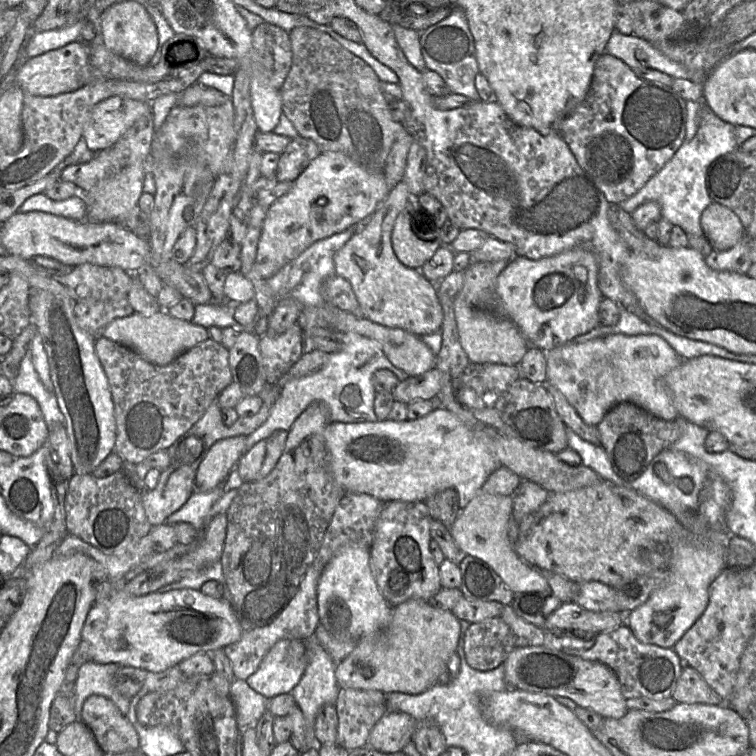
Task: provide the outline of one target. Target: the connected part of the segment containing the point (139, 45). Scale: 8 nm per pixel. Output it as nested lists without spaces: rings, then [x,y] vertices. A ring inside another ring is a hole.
[[[124,1],[110,6],[100,17],[104,45],[124,59],[146,67],[158,48],[158,33],[155,22],[146,8],[135,1]]]

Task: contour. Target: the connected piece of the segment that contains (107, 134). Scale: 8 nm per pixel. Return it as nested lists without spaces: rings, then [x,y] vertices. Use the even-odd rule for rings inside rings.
[[[122,96],[105,99],[90,111],[82,138],[92,152],[111,148],[149,109],[151,103]]]

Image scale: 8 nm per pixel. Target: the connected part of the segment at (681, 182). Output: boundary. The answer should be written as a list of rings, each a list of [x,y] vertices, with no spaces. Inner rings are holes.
[[[703,104],[700,126],[694,138],[685,140],[673,157],[637,193],[619,206],[631,215],[642,204],[656,202],[661,208],[662,219],[682,228],[687,235],[701,236],[701,214],[713,203],[706,189],[708,166],[737,148],[735,126],[718,117]]]

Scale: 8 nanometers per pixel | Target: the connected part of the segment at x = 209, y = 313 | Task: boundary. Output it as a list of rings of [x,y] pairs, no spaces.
[[[216,301],[210,304],[196,305],[192,322],[207,329],[213,326],[222,329],[226,327],[234,327],[238,328],[241,332],[253,332],[254,325],[240,326],[236,322],[234,318],[235,308],[235,304],[227,301]]]

